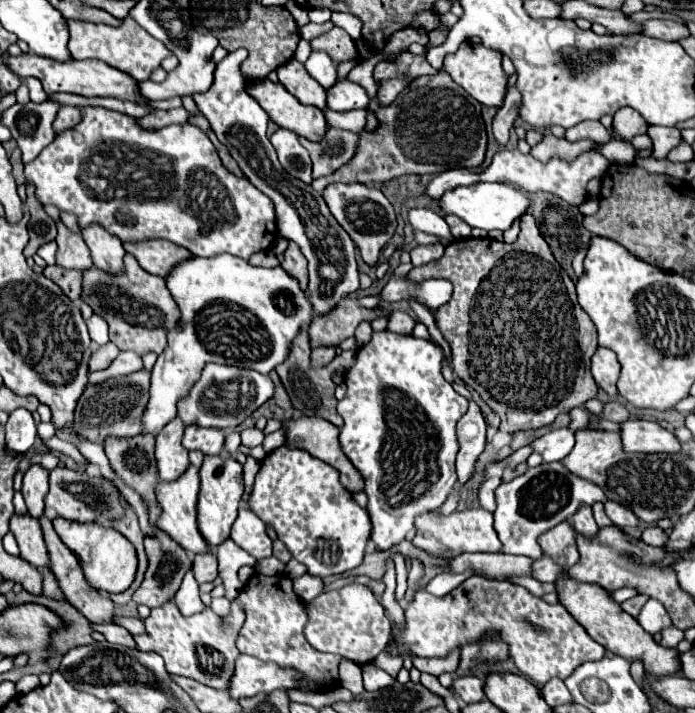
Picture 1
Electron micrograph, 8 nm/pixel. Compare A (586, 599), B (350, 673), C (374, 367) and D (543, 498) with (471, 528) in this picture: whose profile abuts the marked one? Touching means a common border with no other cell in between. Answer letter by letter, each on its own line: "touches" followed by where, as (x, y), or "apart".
A: apart
B: apart
C: touches (417, 516)
D: touches (496, 533)

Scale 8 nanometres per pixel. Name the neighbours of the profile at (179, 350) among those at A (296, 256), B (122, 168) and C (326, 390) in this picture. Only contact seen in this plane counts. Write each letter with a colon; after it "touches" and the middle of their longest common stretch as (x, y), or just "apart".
A: touches (292, 277)
B: touches (219, 254)
C: touches (289, 346)

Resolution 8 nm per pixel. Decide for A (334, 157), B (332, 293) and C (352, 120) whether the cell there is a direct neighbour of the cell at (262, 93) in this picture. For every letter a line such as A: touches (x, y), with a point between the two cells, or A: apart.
A: touches (313, 140)
B: touches (256, 100)
C: touches (325, 119)

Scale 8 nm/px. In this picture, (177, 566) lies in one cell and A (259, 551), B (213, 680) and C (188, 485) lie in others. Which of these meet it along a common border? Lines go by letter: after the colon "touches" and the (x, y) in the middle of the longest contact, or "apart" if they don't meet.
A: apart
B: touches (162, 604)
C: touches (174, 540)

